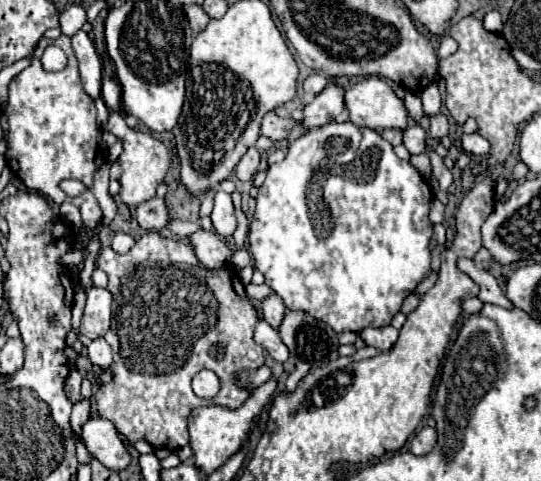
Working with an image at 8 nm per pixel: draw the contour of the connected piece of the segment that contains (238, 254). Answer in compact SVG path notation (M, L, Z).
M237 249L237 251L233 253L233 257L231 257L231 265L235 267L235 271L251 265L251 255L247 253L247 249Z

